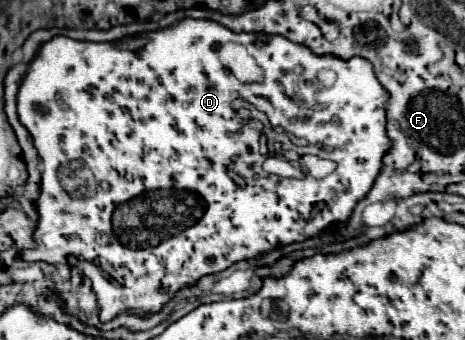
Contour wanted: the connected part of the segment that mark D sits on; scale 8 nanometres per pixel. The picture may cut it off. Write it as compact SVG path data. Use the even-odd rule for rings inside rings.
M183 18L177 24L167 26L163 30L147 32L145 48L135 50L135 52L123 50L115 42L83 42L83 40L67 38L67 36L53 36L49 42L43 42L41 48L37 50L35 58L31 60L31 64L27 68L27 74L21 80L19 94L17 94L19 122L29 130L29 134L33 138L33 146L37 148L37 154L41 158L41 168L43 168L43 172L41 172L41 194L37 198L39 220L37 220L37 228L33 232L33 240L37 246L31 250L21 250L19 258L25 262L43 260L47 264L71 264L71 266L75 266L83 278L91 280L91 290L95 292L95 298L99 304L99 320L101 322L111 322L115 316L119 316L123 312L139 314L139 316L151 316L155 312L161 312L163 306L181 288L197 284L205 274L223 272L229 266L233 266L235 262L255 260L255 258L261 258L263 254L275 250L277 246L303 242L303 238L315 238L329 228L343 226L351 218L357 202L363 200L369 194L369 190L375 186L375 180L383 170L383 156L391 150L391 138L387 136L387 100L389 100L389 92L377 80L373 66L367 58L353 56L349 60L343 60L343 58L333 56L333 54L315 54L309 46L295 44L285 36L269 36L263 32L237 32L235 34L233 30L221 26L219 22L213 22L213 20ZM227 42L247 46L251 50L251 56L265 70L265 82L261 86L253 88L253 97L239 95L245 82L237 80L233 76L233 72L229 68L225 68L219 60L219 48ZM327 72L335 74L333 82L323 82L321 76ZM237 98L243 98L247 103L255 106L257 110L267 114L271 124L289 130L293 136L305 138L311 144L323 144L319 150L313 150L311 154L335 160L337 162L335 172L321 178L321 180L313 178L313 176L307 176L303 180L287 180L287 178L279 178L275 174L267 174L263 170L263 166L241 168L241 153L244 151L257 152L259 156L253 160L253 164L263 164L263 156L259 152L259 134L261 134L263 126L257 126L257 124L253 124L253 120L251 122L247 120L247 112L249 112L247 108L235 108ZM97 234L105 234L109 238L109 244L101 246L97 242Z

